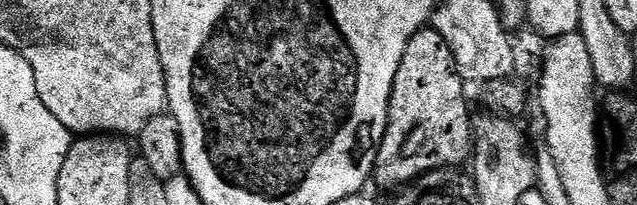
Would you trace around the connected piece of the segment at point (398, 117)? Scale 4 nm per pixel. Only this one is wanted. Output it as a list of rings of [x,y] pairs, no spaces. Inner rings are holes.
[[[432,29],[417,31],[407,41],[407,49],[403,53],[403,61],[399,61],[399,73],[395,73],[395,81],[389,98],[389,120],[385,126],[385,136],[377,149],[377,165],[375,183],[381,187],[404,188],[426,175],[428,171],[457,169],[461,162],[468,160],[473,146],[473,119],[469,115],[469,107],[465,104],[465,87],[456,67],[453,66],[453,54],[447,49],[447,41],[439,37]]]

